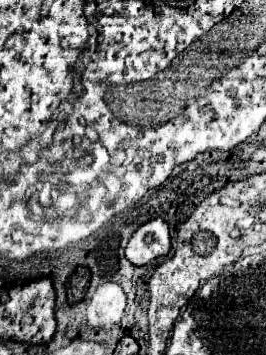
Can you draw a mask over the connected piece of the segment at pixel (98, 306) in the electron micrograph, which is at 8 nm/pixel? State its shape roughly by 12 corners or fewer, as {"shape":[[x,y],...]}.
{"shape":[[104,283],[88,305],[88,325],[110,329],[120,323],[126,295]]}

